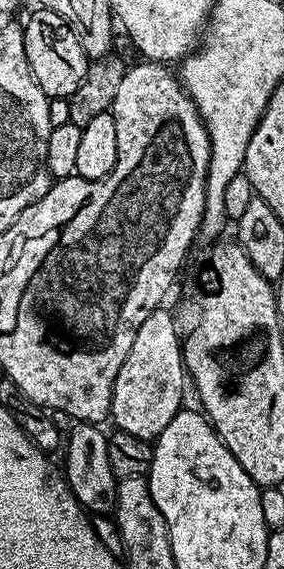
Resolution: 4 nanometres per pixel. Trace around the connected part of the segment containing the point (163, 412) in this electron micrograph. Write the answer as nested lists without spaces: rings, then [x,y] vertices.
[[[160,307],[140,323],[128,359],[124,359],[116,375],[109,416],[109,420],[114,421],[113,428],[119,433],[136,435],[136,439],[153,442],[183,408],[182,388],[187,388],[187,385],[179,322],[166,307]]]

